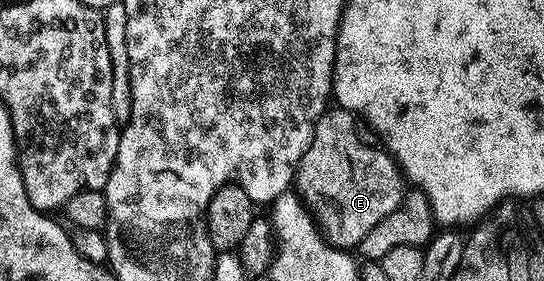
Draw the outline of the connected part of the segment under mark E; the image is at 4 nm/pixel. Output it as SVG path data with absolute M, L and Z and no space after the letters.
M341 108L327 109L314 126L314 135L300 160L296 175L297 193L306 203L306 209L314 215L323 238L331 246L347 252L357 248L360 240L364 240L364 236L368 236L368 232L372 232L372 228L376 228L380 220L396 212L408 189L408 183L402 171L399 170L393 154L381 145L369 146L358 131L357 121L359 122L359 119L351 111Z

